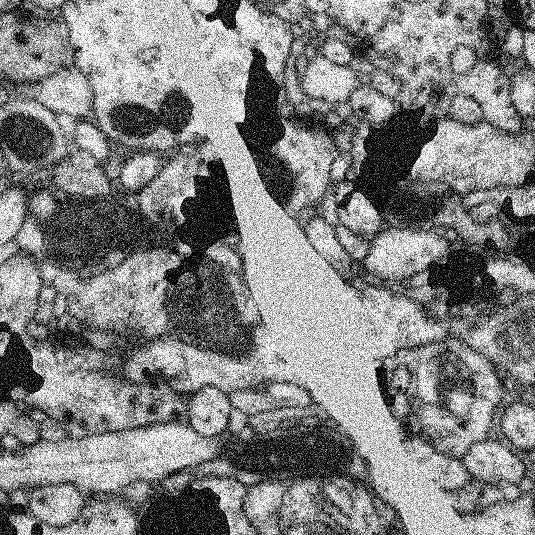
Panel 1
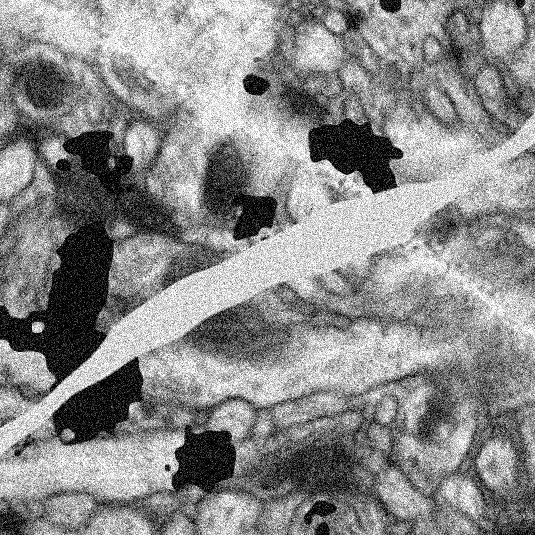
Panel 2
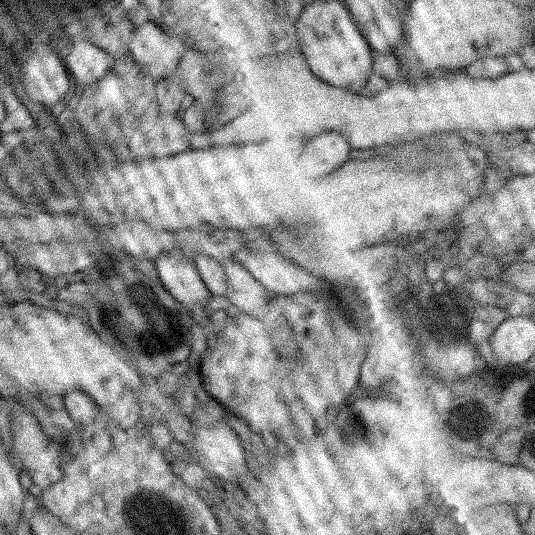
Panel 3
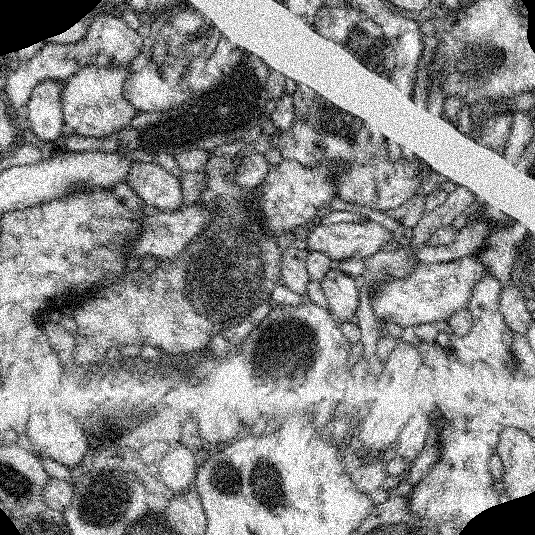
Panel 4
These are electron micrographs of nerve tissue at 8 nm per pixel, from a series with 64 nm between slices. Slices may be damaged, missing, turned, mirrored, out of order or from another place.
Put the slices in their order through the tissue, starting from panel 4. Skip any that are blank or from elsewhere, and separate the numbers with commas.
4, 1, 2, 3

